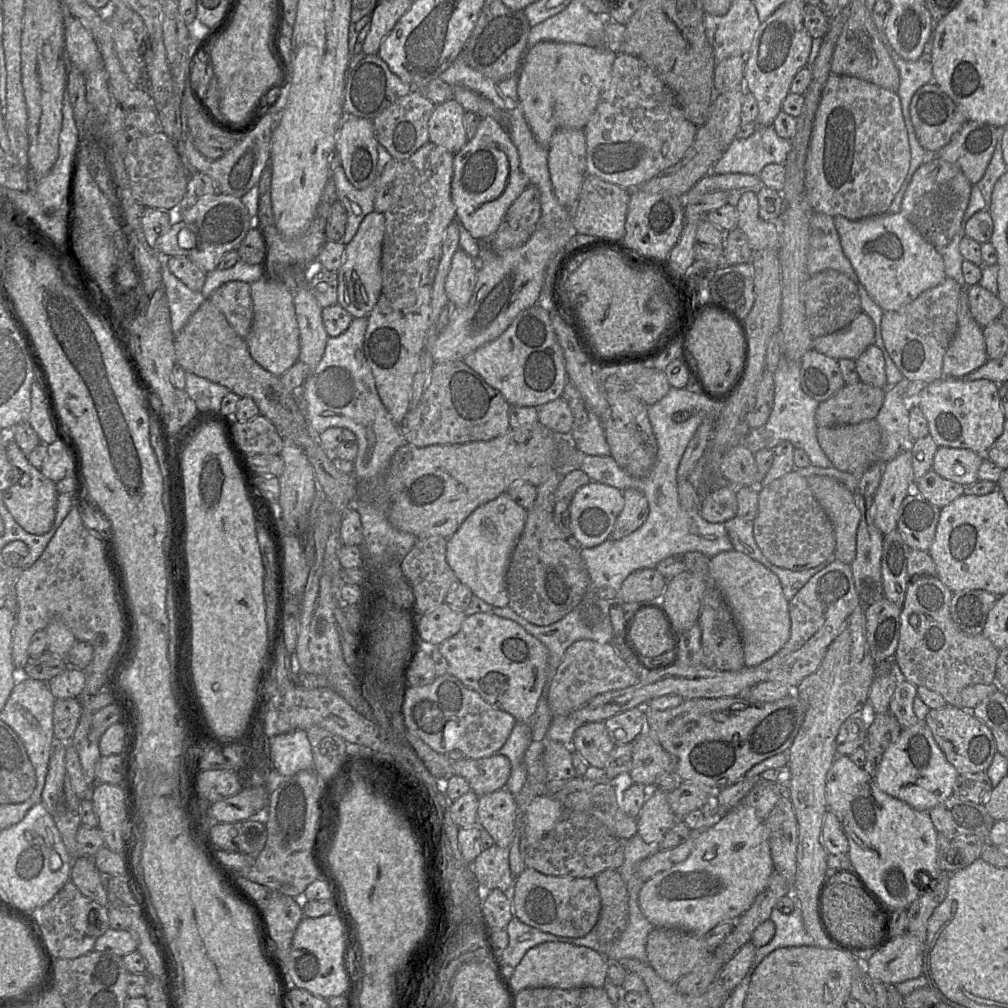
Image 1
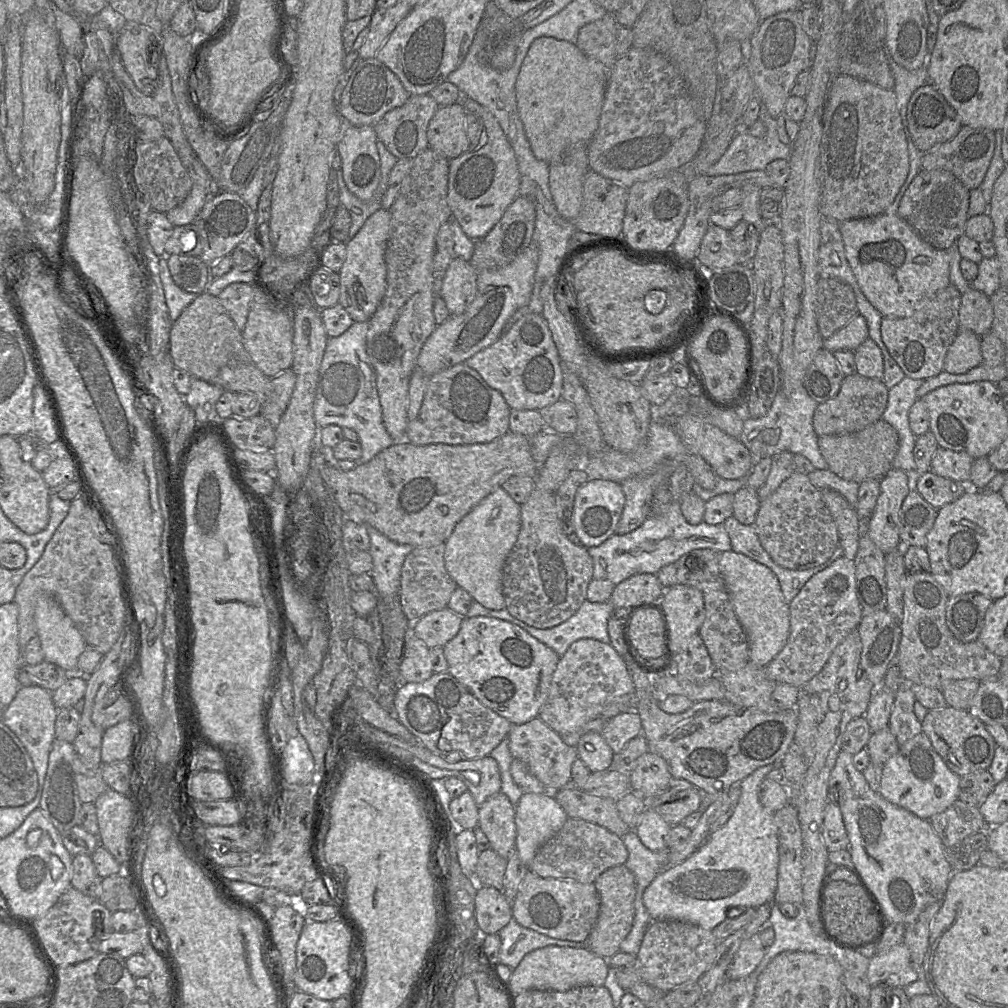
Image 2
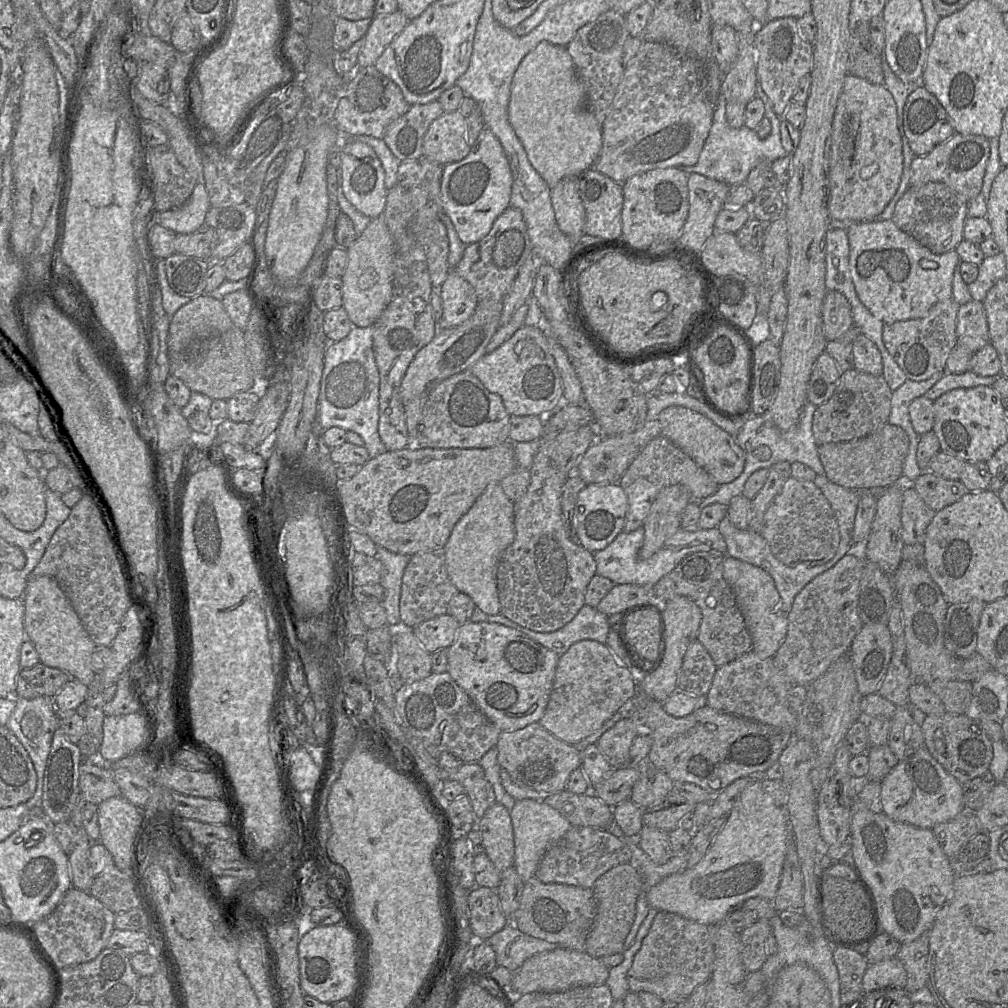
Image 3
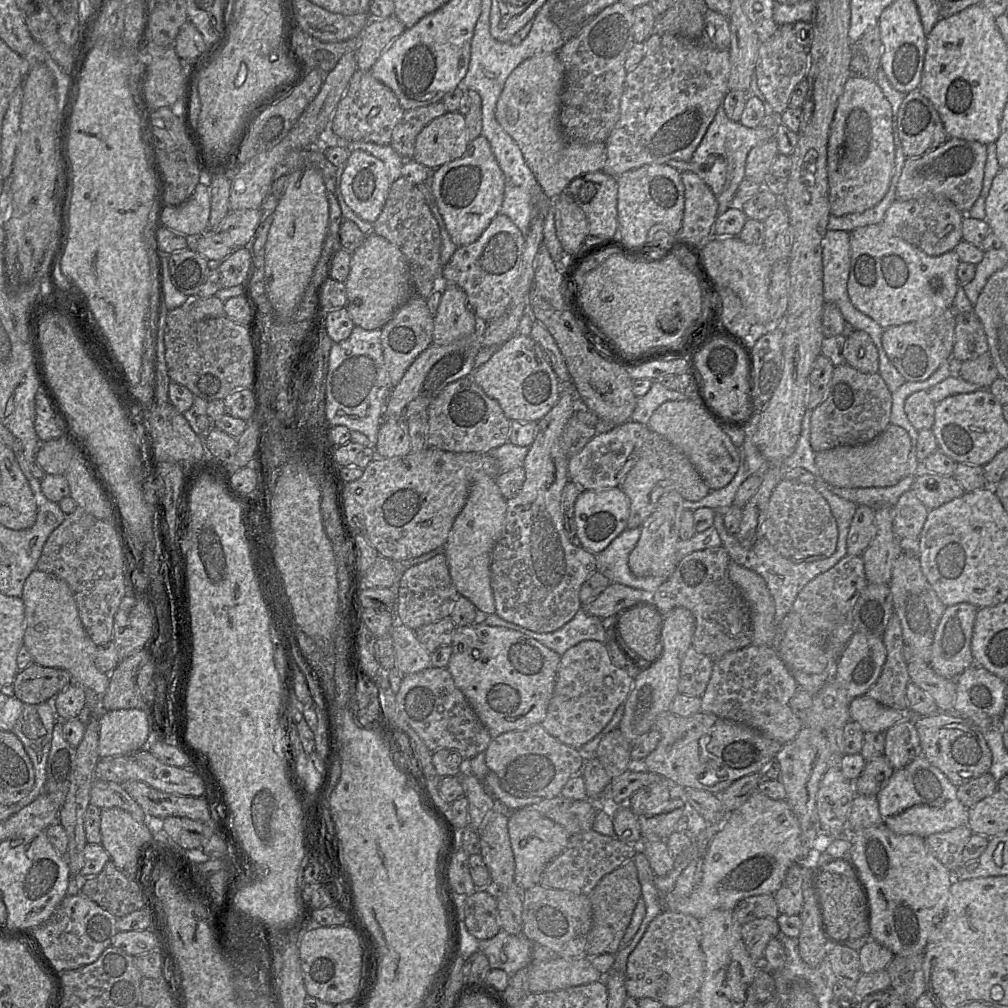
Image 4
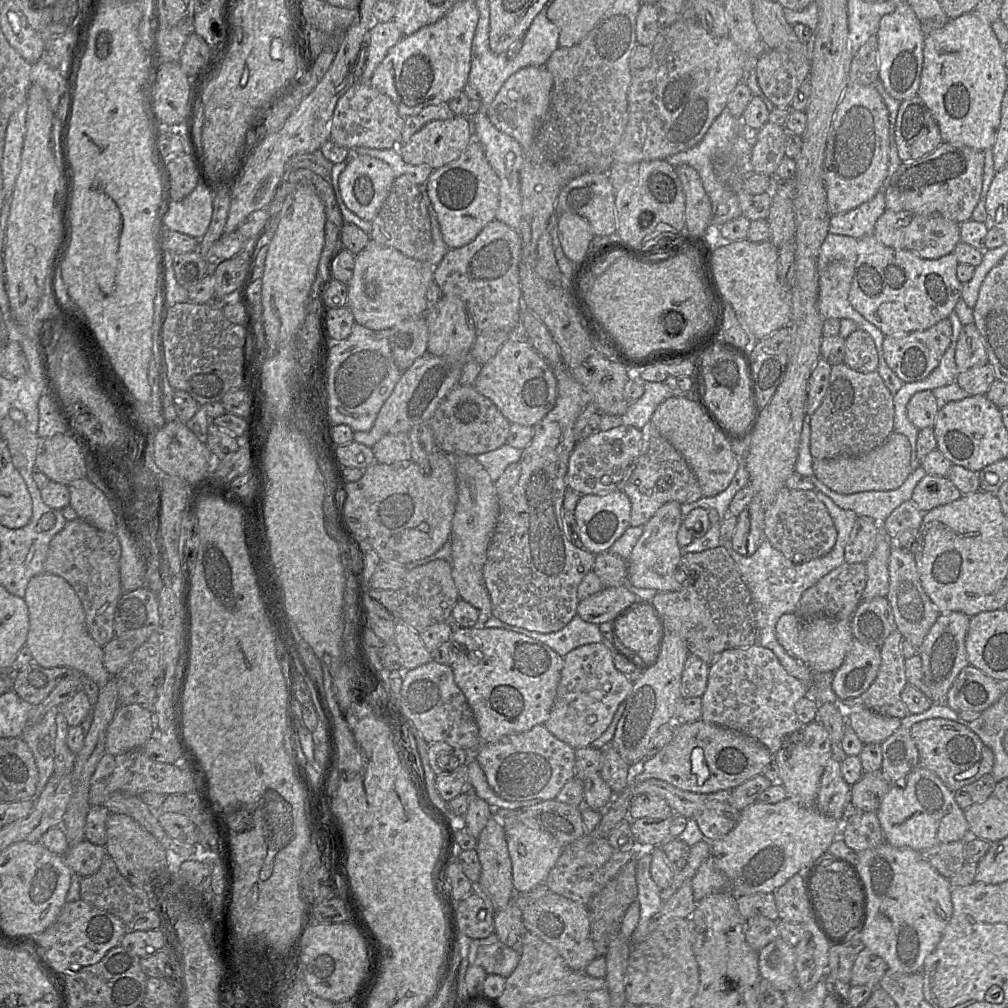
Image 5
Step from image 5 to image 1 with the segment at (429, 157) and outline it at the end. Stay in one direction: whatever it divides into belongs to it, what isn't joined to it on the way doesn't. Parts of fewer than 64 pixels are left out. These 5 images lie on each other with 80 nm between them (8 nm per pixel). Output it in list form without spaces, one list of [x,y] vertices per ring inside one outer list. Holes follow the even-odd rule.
[[[455,99],[435,105],[428,121],[429,141],[458,153],[468,142],[465,112]]]

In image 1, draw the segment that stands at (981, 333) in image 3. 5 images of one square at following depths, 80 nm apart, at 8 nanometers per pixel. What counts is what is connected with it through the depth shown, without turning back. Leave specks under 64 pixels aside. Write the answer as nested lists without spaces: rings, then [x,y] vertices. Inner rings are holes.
[[[979,283],[966,285],[963,289],[966,289],[971,314],[982,328],[999,319],[1004,306],[997,295],[983,288]]]

